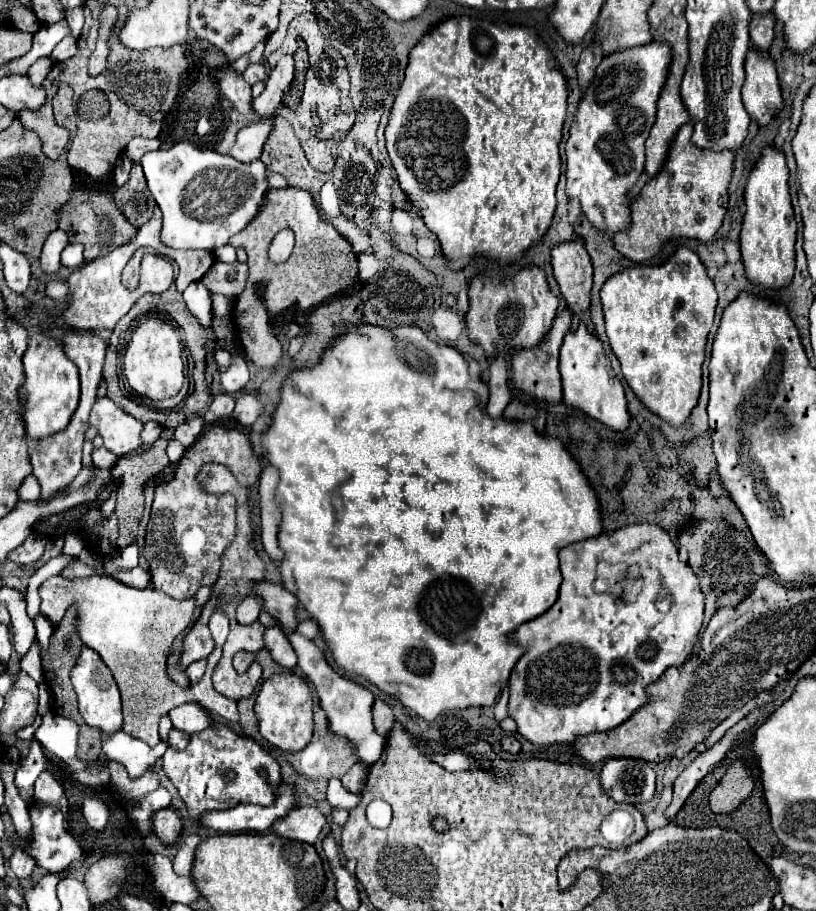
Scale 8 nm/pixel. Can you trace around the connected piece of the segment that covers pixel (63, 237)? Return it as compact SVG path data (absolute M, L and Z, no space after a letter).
M54 230L46 242L44 242L44 248L42 248L42 256L40 256L40 262L42 262L42 270L48 272L48 274L54 274L58 272L62 266L60 266L60 254L62 250L68 246L68 234L64 230Z

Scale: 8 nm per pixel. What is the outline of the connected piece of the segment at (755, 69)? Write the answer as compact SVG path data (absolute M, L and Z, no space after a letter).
M754 46L746 52L744 62L746 80L742 86L742 100L748 114L762 126L766 126L774 118L774 108L782 108L782 92L778 86L776 66L768 52L762 52Z

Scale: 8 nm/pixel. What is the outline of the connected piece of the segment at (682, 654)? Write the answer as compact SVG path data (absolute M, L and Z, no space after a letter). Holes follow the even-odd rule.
M634 524L634 526L628 526L628 528L614 530L610 534L600 534L600 536L570 544L560 552L560 572L562 572L562 586L560 586L560 596L554 602L554 606L546 614L534 618L532 622L522 624L512 634L514 642L526 646L526 654L516 662L516 666L510 674L508 714L518 724L518 732L528 742L532 742L536 746L574 744L578 736L586 736L586 734L592 734L592 732L608 732L608 730L614 730L616 726L620 726L622 722L626 722L634 712L638 712L648 702L646 686L652 684L654 680L658 680L670 666L682 666L686 662L686 658L694 652L694 648L700 640L700 628L702 628L702 620L704 620L704 594L698 586L698 578L692 572L692 568L686 562L680 560L678 548L674 546L670 536L660 526ZM660 600L666 600L670 604L670 608L666 612L662 612L658 608Z

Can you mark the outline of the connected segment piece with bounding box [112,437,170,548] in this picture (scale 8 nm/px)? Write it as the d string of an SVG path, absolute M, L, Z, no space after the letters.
M160 437L150 450L122 456L122 458L118 458L118 462L112 468L112 476L118 482L118 498L116 498L116 510L114 510L116 518L118 518L118 548L130 546L136 538L138 522L140 522L142 510L144 510L144 486L152 476L156 476L158 472L170 464L166 454L168 443L169 440Z

